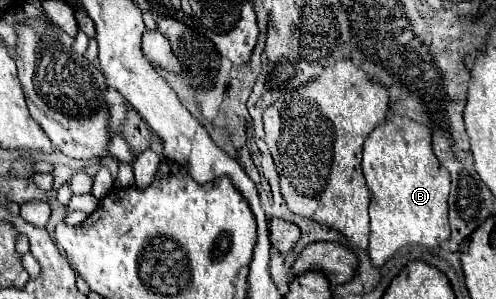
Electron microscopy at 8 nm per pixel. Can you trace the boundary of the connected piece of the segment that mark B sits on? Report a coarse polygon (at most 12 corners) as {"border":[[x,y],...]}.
{"border":[[391,116],[365,140],[369,256],[449,240],[451,180],[427,126]]}

